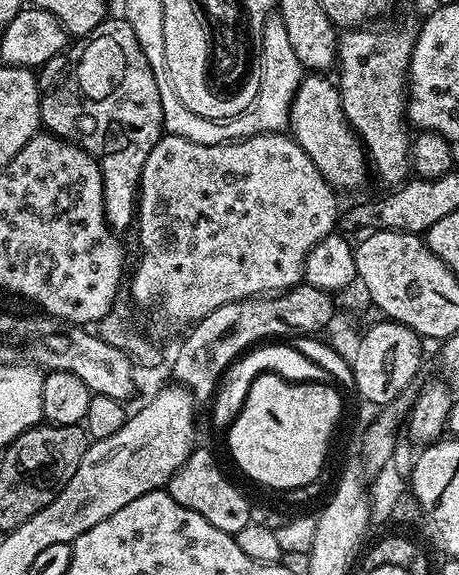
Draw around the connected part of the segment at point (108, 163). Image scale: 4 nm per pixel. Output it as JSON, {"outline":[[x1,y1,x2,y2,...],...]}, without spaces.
{"outline":[[108,17,93,29,91,34,82,40,80,47,72,46,66,53,53,57,43,64,38,72,39,77,39,118,42,126,50,134,57,135,68,143,75,143,79,147,84,147,93,158,99,160,99,167,103,170,103,200,105,201,105,217,107,226,116,233,123,233,127,226,134,224,137,219,137,196,139,194,139,178,143,172,145,161,157,145,160,135,164,134,163,114,161,113,161,93,157,93,157,81,153,77,153,69,149,69,149,61,145,61,145,53,141,53,141,45,137,45,137,37,127,20,122,17]]}

